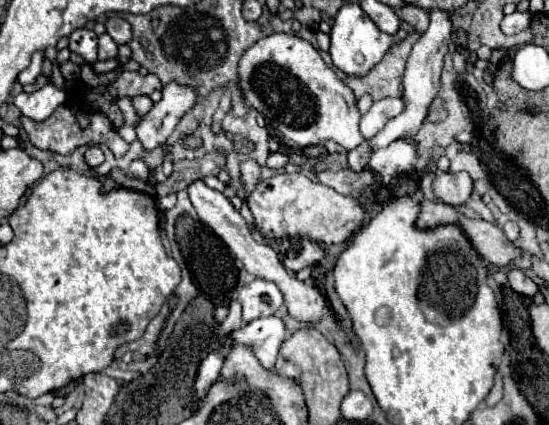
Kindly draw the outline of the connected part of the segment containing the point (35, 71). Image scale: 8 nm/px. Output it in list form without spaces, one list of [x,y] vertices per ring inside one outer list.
[[[41,51],[33,53],[33,57],[31,57],[31,65],[29,65],[25,71],[19,73],[17,81],[19,81],[21,85],[29,85],[29,83],[33,83],[33,81],[41,75],[41,63],[43,63],[43,53],[41,53]]]

